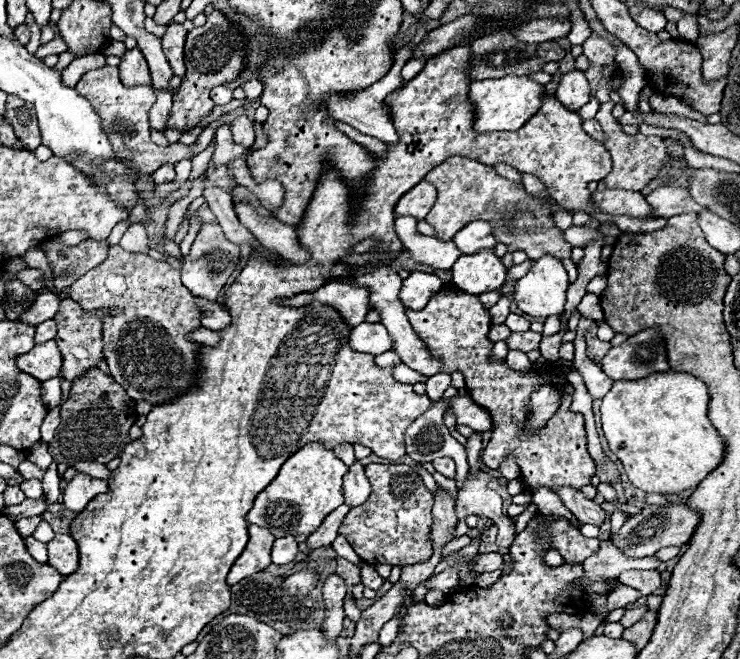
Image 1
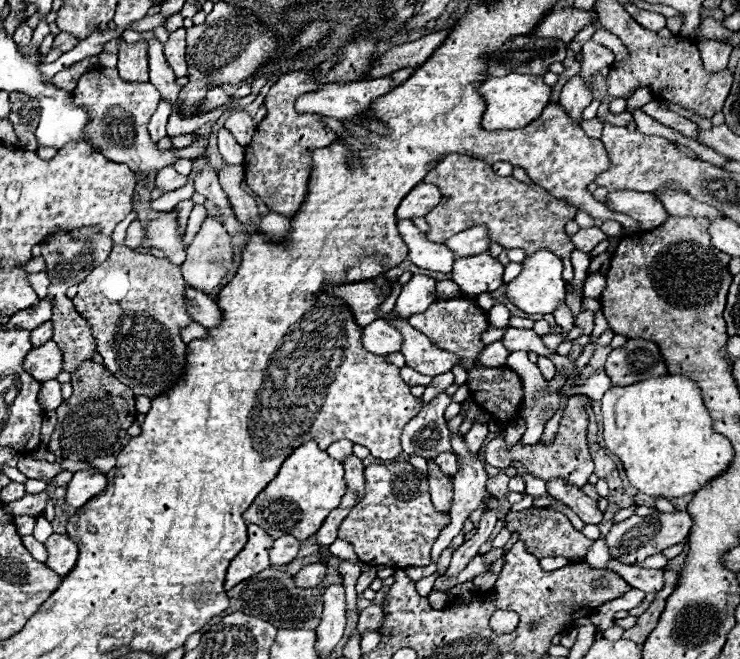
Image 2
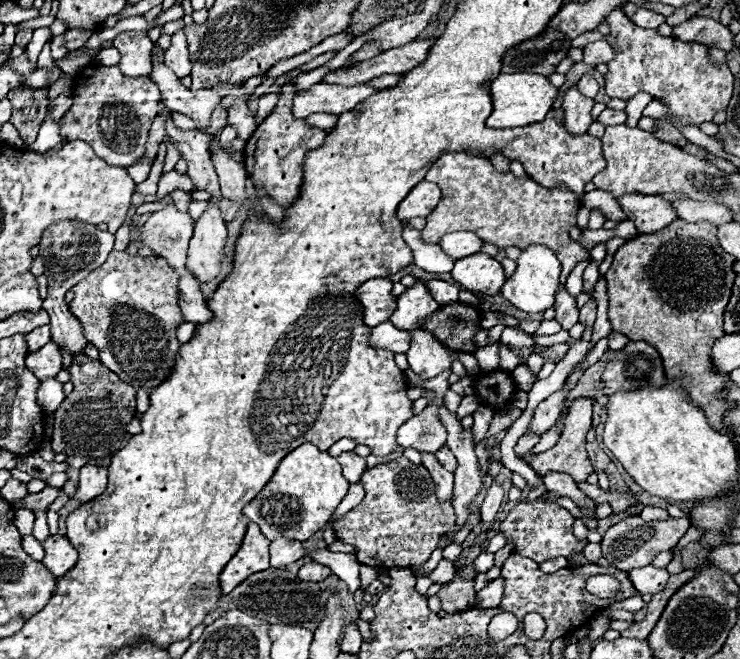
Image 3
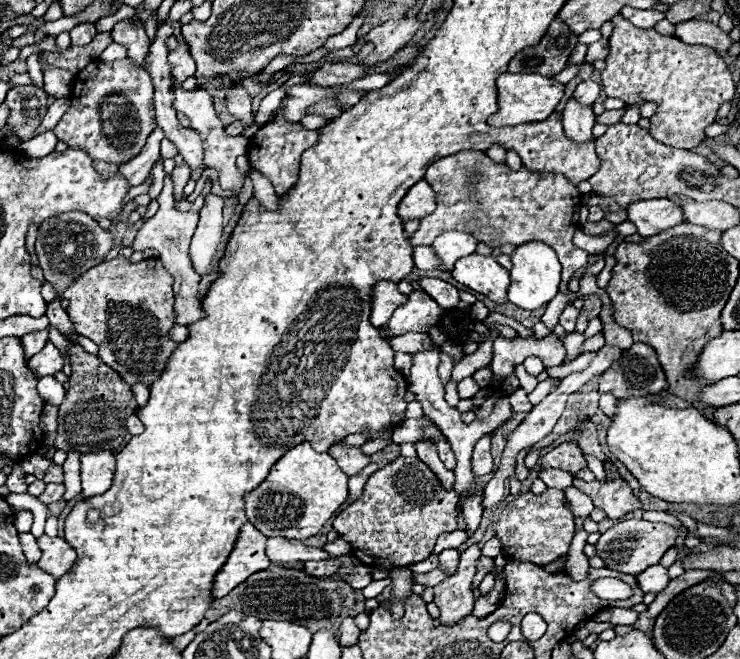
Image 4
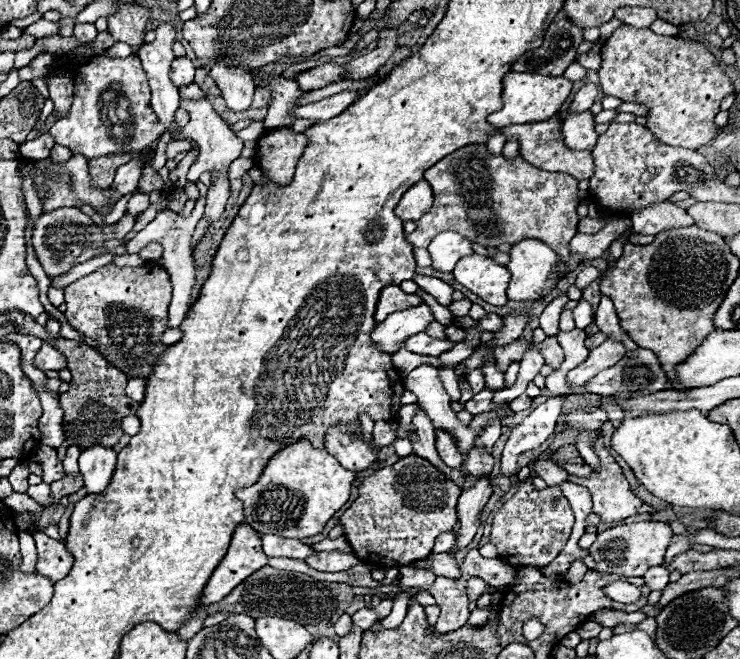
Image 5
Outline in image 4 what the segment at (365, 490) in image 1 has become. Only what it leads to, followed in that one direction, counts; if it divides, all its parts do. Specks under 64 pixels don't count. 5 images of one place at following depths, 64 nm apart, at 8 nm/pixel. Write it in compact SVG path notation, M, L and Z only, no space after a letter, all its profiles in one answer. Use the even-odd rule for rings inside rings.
M334 442L328 450L330 456L334 456L340 464L340 468L348 474L348 476L354 476L358 474L362 468L366 468L370 464L370 456L364 454L360 448L354 448L354 446L344 446L342 442Z

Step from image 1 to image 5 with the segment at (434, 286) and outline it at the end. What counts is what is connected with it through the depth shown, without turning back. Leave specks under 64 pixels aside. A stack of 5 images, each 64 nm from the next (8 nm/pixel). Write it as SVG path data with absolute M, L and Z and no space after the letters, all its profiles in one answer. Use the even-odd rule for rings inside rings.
M420 304L416 308L400 310L390 314L386 320L376 324L372 332L372 342L390 356L400 350L400 344L408 340L408 336L414 336L416 332L424 332L428 322L434 320L434 314L428 304Z

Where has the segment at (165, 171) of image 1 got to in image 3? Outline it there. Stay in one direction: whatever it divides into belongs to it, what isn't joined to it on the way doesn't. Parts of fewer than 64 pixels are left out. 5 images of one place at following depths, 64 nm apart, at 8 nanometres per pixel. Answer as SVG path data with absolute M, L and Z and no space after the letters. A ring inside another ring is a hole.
M176 170L166 172L166 174L160 178L160 182L158 182L158 192L156 192L157 200L160 200L160 198L166 196L166 194L170 194L170 192L176 190L176 188L186 190L186 192L192 192L192 190L194 190L194 184L192 184L192 180L188 180L188 176L178 174Z

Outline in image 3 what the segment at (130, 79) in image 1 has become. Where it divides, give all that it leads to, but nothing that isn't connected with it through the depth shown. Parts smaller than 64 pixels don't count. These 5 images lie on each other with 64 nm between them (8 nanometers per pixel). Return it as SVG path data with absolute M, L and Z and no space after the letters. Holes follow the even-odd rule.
M120 32L112 42L122 52L120 70L126 76L150 76L154 42L146 32Z

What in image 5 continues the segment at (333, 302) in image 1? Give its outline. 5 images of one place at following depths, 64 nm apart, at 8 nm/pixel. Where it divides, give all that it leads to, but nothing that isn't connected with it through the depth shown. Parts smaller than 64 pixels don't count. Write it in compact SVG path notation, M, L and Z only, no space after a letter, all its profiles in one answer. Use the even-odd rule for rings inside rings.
M386 286L380 294L378 306L376 306L376 322L382 322L388 314L404 310L404 308L414 308L414 304L422 304L424 300L418 294L406 294L400 286Z

